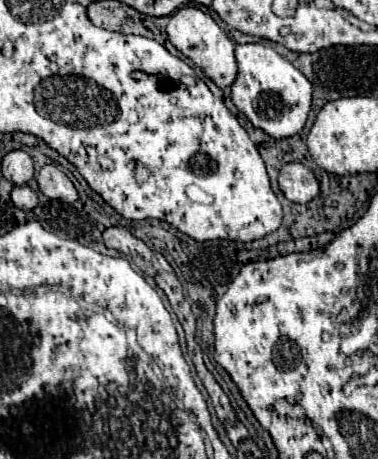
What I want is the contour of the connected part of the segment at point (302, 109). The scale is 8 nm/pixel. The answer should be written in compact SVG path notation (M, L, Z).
M237 44L237 80L231 86L231 100L249 122L271 138L289 138L303 130L311 110L311 82L273 48L263 44Z

